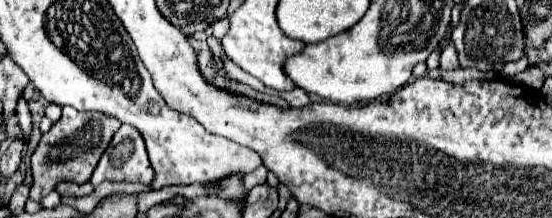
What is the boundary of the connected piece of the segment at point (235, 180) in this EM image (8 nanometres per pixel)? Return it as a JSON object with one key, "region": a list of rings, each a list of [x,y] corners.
{"region":[[[229,176],[229,180],[221,180],[221,198],[243,198],[245,190],[241,186],[241,176]]]}

